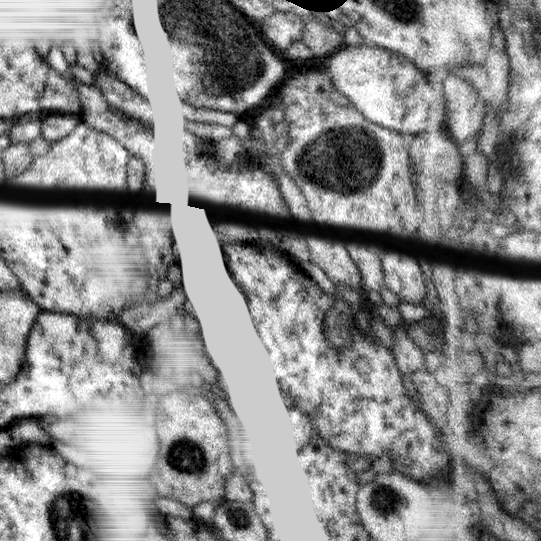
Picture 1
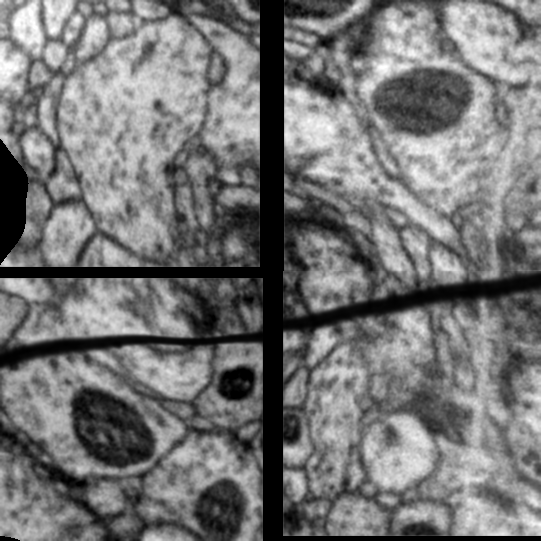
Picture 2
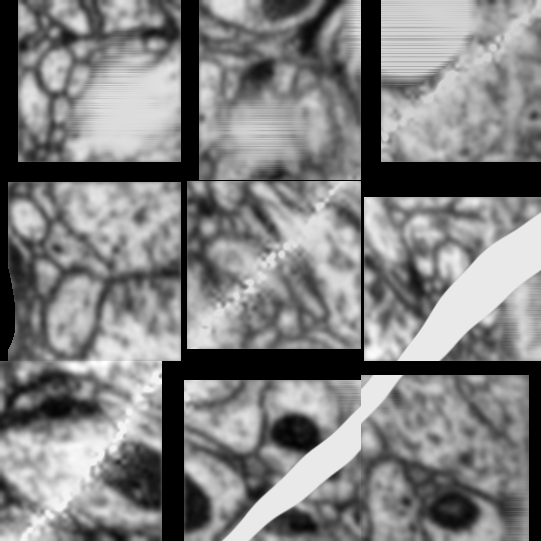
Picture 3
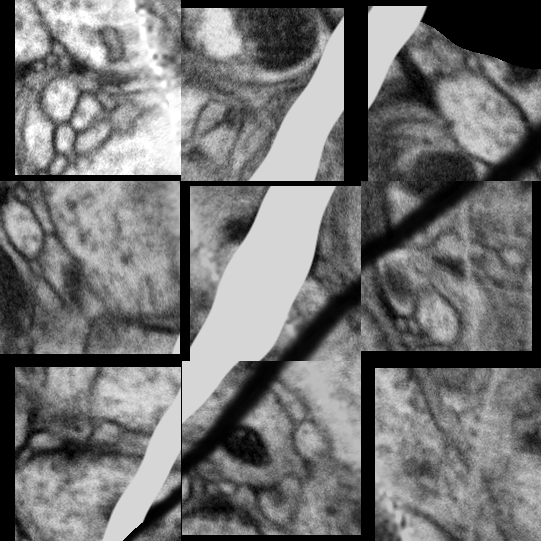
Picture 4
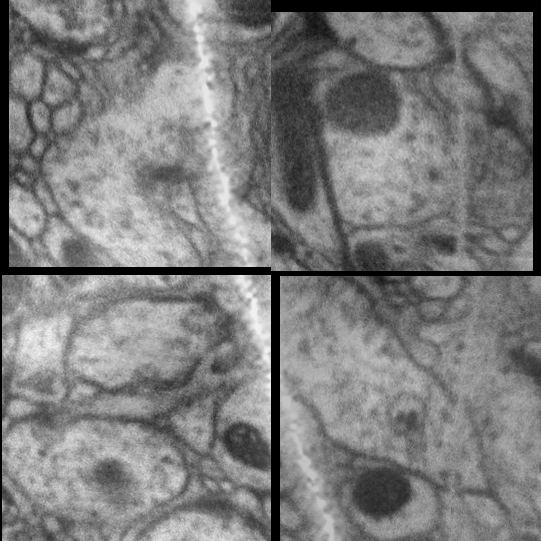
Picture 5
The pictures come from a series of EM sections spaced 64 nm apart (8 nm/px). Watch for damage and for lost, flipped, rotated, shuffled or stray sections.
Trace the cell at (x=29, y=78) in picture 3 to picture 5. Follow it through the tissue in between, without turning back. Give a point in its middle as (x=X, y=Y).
(x=14, y=120)

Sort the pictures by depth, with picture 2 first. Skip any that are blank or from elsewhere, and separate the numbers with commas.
2, 1, 3, 4, 5

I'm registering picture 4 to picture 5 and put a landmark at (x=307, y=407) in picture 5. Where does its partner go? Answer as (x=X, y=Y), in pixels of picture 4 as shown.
(x=318, y=431)

